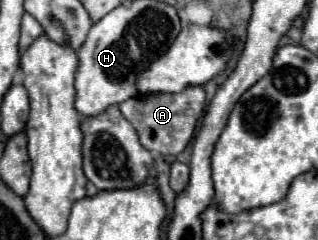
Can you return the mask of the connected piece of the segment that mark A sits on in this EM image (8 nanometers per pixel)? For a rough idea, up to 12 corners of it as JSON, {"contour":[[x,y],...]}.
{"contour":[[203,86],[119,104],[147,150],[177,156],[205,110]]}

